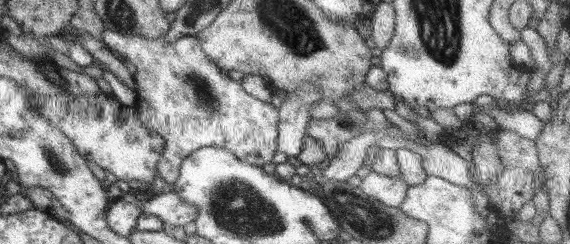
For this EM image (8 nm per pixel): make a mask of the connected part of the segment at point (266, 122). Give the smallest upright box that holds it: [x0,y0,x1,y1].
[100,30,280,184]

